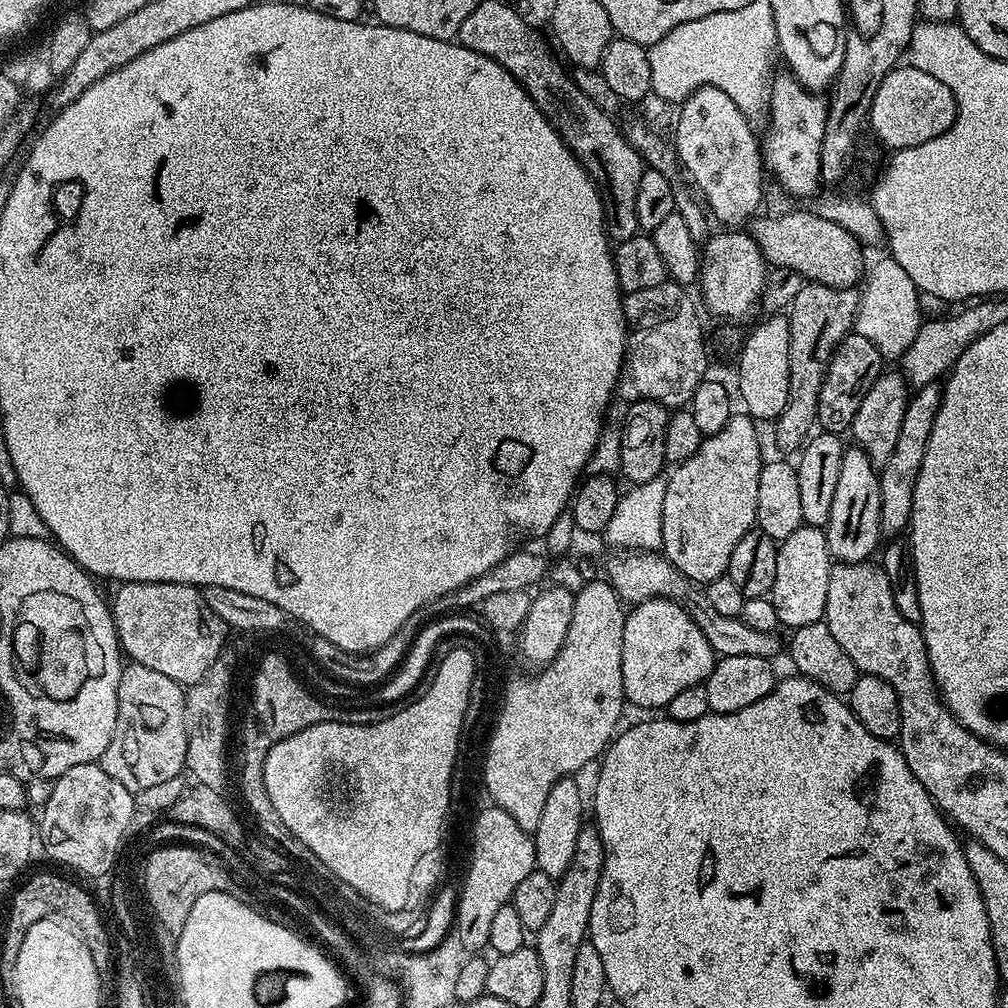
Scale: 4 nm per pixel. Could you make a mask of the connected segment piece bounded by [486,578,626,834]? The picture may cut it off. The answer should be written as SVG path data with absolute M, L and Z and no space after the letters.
M607 579L589 580L581 592L575 593L574 618L570 622L570 634L562 650L551 664L535 674L520 674L508 693L507 707L498 712L496 725L491 725L486 747L491 751L488 759L488 784L493 795L491 803L506 810L522 830L535 833L542 819L542 806L554 786L554 782L580 772L588 763L599 761L621 727L620 715L626 709L622 686L622 630L626 615L620 595Z

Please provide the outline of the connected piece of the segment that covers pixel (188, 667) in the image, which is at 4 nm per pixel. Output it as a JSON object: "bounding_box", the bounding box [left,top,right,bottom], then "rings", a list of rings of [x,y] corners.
{"bounding_box":[110,582,226,686],"rings":[[[130,582],[121,583],[117,588],[120,589],[116,597],[111,597],[110,607],[123,655],[131,663],[150,666],[150,670],[158,670],[158,674],[166,674],[166,678],[174,678],[174,682],[182,686],[197,684],[208,667],[220,657],[226,633],[226,625],[212,613],[203,591],[191,584],[174,582]]]}

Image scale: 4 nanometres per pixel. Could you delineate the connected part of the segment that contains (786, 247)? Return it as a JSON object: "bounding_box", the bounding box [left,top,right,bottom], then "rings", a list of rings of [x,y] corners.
{"bounding_box":[750,210,865,288],"rings":[[[816,210],[784,212],[781,216],[764,215],[757,215],[751,221],[750,234],[772,268],[797,272],[805,281],[825,284],[831,288],[853,288],[865,275],[865,249],[856,235],[846,230],[843,224],[830,222],[830,218],[822,218]]]}

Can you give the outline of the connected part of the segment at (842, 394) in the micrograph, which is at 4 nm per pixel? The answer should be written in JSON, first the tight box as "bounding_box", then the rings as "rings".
{"bounding_box":[816,330,886,434],"rings":[[[855,330],[842,338],[842,342],[832,354],[832,361],[822,382],[822,390],[818,394],[818,410],[816,411],[816,424],[823,431],[844,434],[851,429],[854,414],[858,414],[858,406],[862,406],[862,398],[870,386],[885,371],[886,359],[883,354],[862,334]]]}

